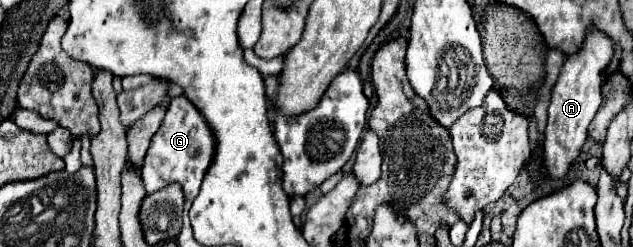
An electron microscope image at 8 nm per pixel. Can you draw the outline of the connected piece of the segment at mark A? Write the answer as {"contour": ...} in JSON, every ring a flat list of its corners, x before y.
{"contour":[[587,28,587,38,583,44,565,56,561,66,557,84,551,92,551,104,547,110,547,128,545,128,545,166,553,178,561,178,567,174,571,162,579,156,579,150,587,138,587,128,601,106,601,84,603,70,611,62,611,54,615,54,615,44,611,38,599,28]]}

